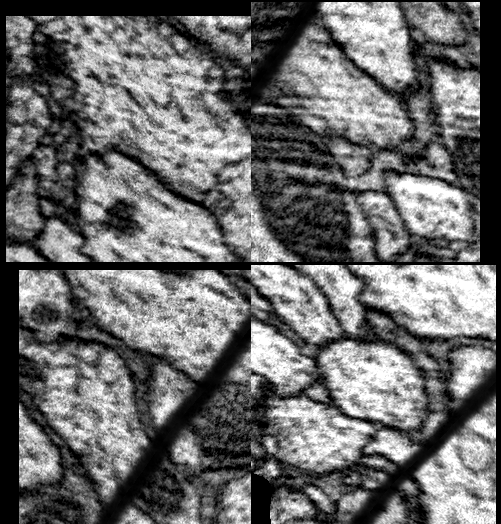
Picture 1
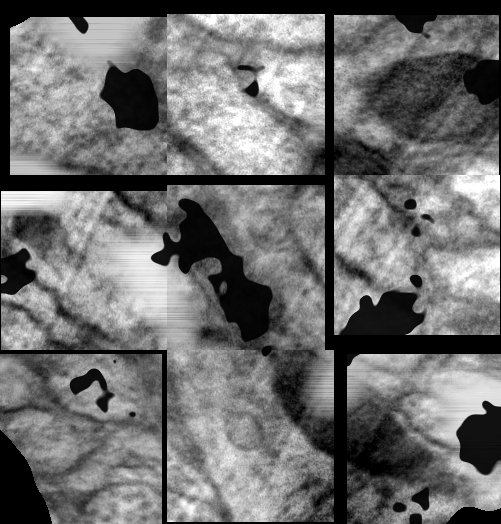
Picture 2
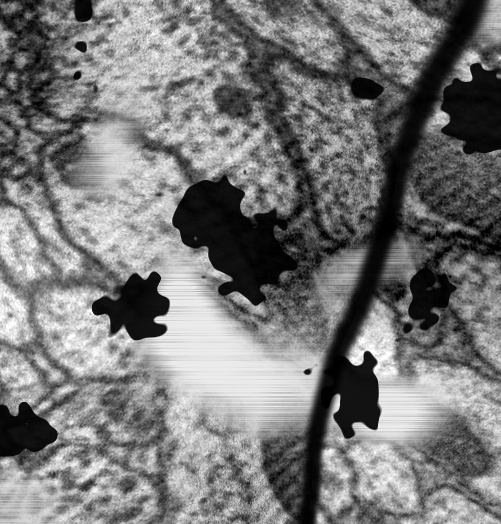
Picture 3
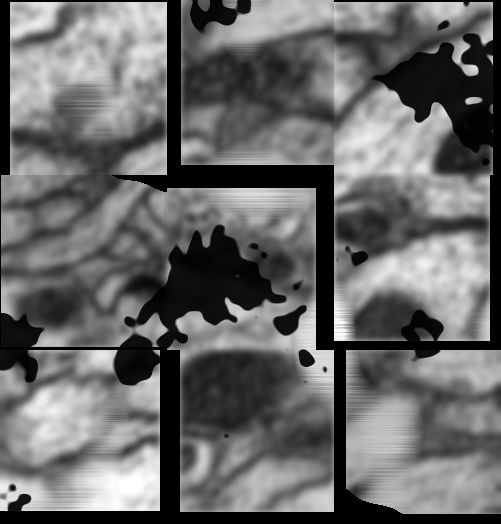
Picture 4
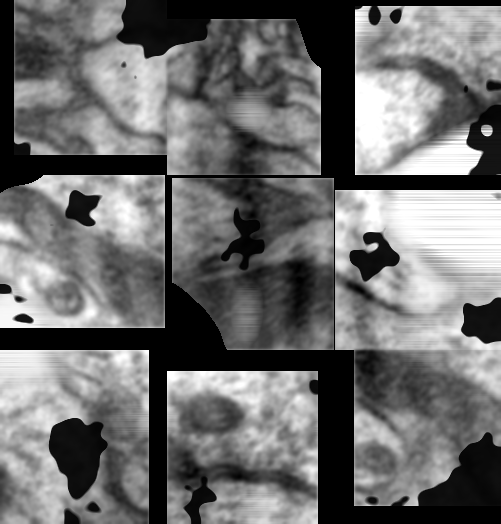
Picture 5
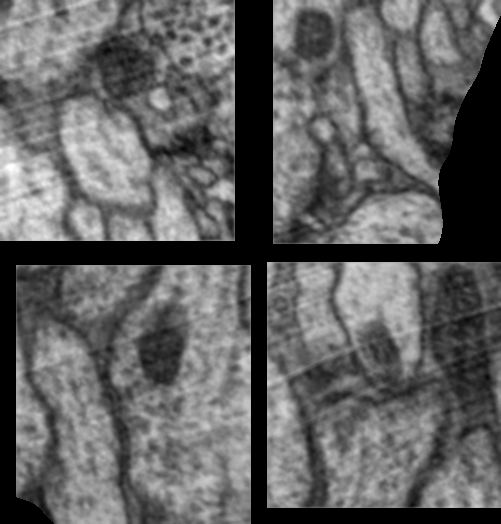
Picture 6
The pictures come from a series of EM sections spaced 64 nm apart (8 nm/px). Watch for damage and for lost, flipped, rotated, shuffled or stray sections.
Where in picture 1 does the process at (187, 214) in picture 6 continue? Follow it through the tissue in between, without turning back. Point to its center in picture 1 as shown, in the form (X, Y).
(269, 355)

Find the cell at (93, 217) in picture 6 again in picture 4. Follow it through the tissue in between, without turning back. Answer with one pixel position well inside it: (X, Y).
(121, 435)

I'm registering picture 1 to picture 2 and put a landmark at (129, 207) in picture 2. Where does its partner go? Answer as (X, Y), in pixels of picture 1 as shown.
(228, 252)

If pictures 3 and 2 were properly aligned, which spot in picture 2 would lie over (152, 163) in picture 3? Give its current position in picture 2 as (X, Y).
(98, 203)

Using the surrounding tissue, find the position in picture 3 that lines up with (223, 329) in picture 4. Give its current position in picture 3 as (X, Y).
(227, 454)

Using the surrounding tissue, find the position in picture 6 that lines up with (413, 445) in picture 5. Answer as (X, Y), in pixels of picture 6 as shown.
(420, 390)

